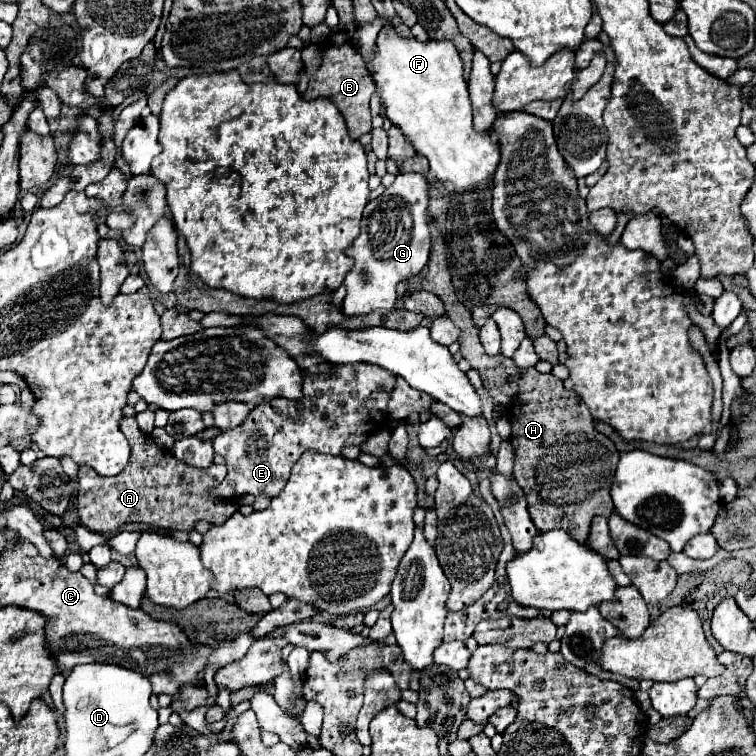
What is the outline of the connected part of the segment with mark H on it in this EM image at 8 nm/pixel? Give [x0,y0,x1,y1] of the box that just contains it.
[510,368,618,544]

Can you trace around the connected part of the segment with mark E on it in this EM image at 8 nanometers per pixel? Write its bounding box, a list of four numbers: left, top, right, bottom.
[210,364,396,500]

